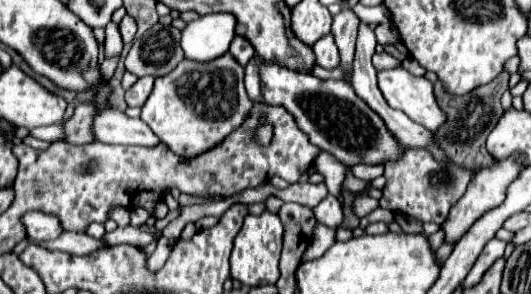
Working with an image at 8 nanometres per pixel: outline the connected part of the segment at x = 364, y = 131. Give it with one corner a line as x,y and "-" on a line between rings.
262,62
258,74
262,100
270,106
286,108
294,116
298,128
308,134
310,142
320,150
330,152
344,166
352,168
356,164
384,164
402,152
380,116
376,116
376,112
372,112
368,104
356,96
356,92
352,92
352,86
348,82
320,80
312,74
298,70
294,72
272,62

